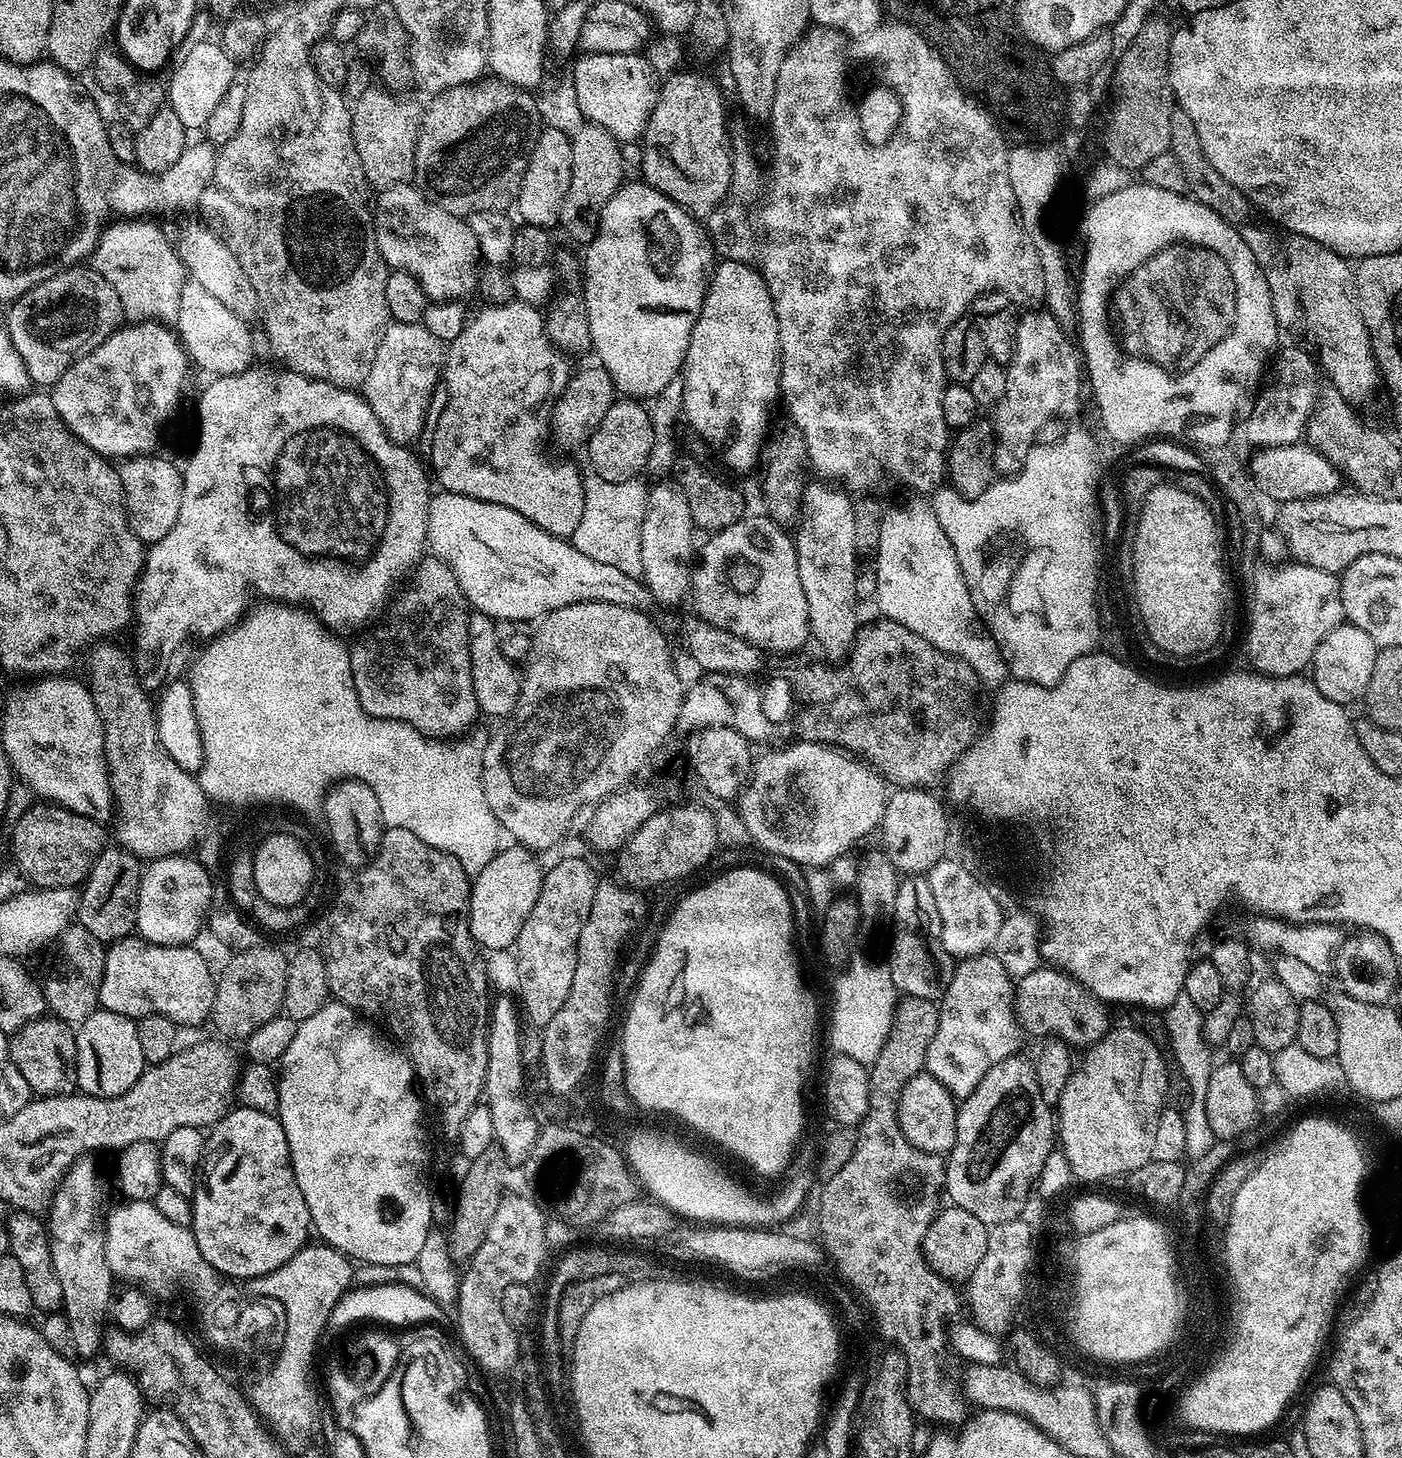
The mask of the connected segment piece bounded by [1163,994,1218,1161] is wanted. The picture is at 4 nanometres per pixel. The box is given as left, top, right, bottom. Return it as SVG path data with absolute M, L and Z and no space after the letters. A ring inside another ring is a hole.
M1181 994L1163 1013L1164 1024L1168 1027L1168 1036L1172 1039L1172 1056L1176 1059L1179 1075L1183 1076L1186 1092L1190 1099L1188 1108L1183 1109L1186 1122L1185 1157L1189 1161L1196 1160L1202 1154L1208 1153L1218 1143L1214 1130L1210 1130L1210 1118L1206 1118L1206 1094L1210 1086L1210 1074L1214 1067L1214 1059L1210 1053L1210 1045L1204 1041L1204 1013ZM1192 1096L1192 1101L1191 1100Z

